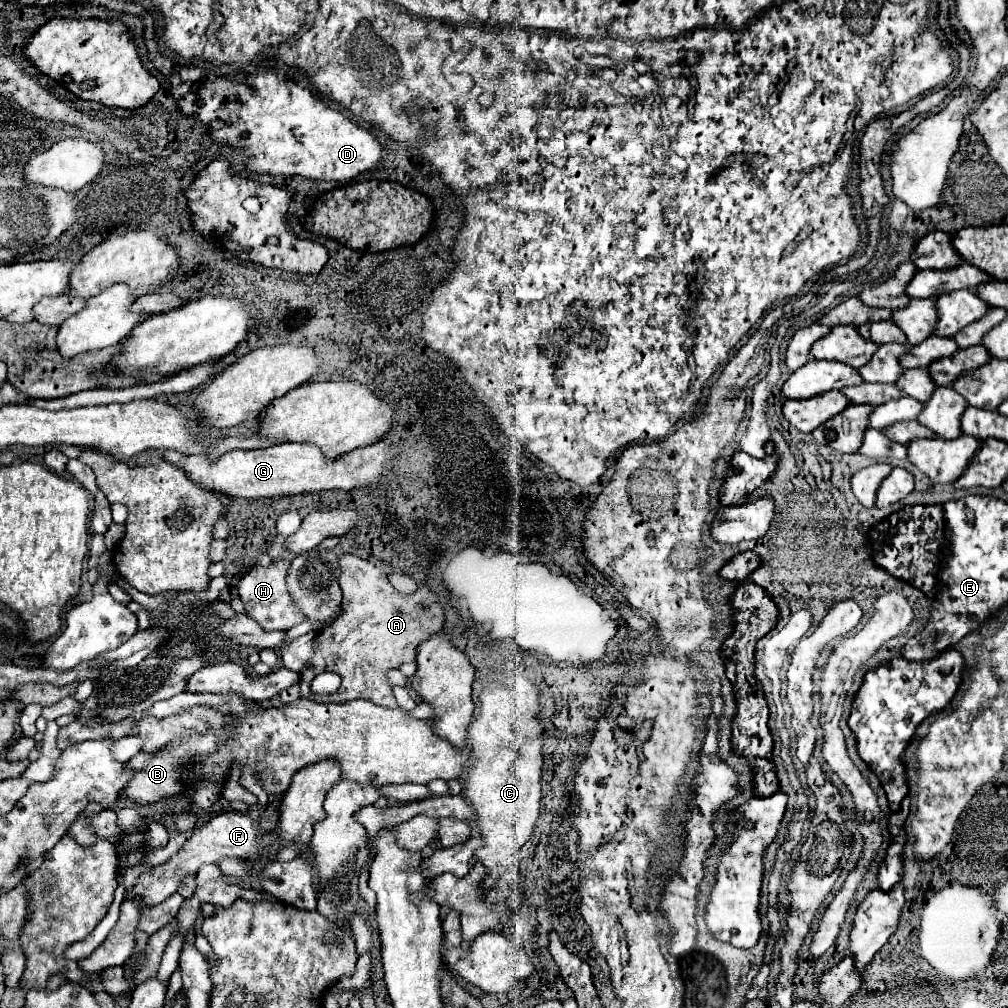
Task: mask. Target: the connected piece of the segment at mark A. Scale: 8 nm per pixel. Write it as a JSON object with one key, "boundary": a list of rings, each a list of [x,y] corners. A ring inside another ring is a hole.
{"boundary":[[[341,555],[339,565],[343,571],[339,577],[339,585],[343,589],[341,615],[317,637],[317,653],[301,673],[301,697],[317,703],[347,703],[353,699],[367,699],[383,707],[397,707],[387,671],[399,667],[401,663],[415,661],[415,647],[425,639],[425,633],[443,627],[445,611],[439,603],[441,595],[429,585],[421,585],[415,593],[403,595],[389,583],[383,569],[359,559],[357,555]],[[323,671],[335,671],[341,675],[343,683],[337,693],[311,693],[309,683]]]}

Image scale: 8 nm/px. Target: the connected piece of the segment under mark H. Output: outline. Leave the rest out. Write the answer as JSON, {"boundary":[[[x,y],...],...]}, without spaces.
{"boundary":[[[275,557],[267,567],[251,567],[249,573],[245,573],[239,581],[237,581],[237,591],[239,597],[249,613],[251,619],[255,619],[265,631],[289,631],[291,627],[299,625],[303,621],[299,607],[295,605],[295,601],[291,599],[289,591],[287,591],[287,571],[289,571],[291,561],[285,557]]]}

